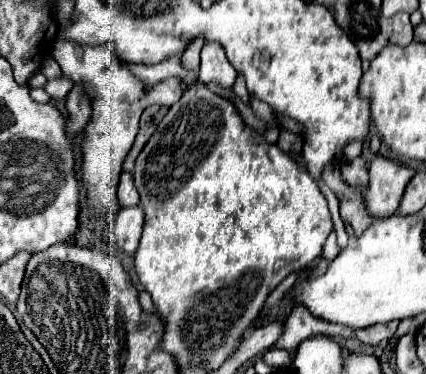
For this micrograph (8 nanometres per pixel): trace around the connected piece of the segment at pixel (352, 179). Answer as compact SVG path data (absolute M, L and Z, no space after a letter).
M360 156L356 160L348 160L344 166L342 166L342 176L344 176L344 182L348 186L354 186L354 188L364 188L368 184L368 170L366 170L366 160Z

